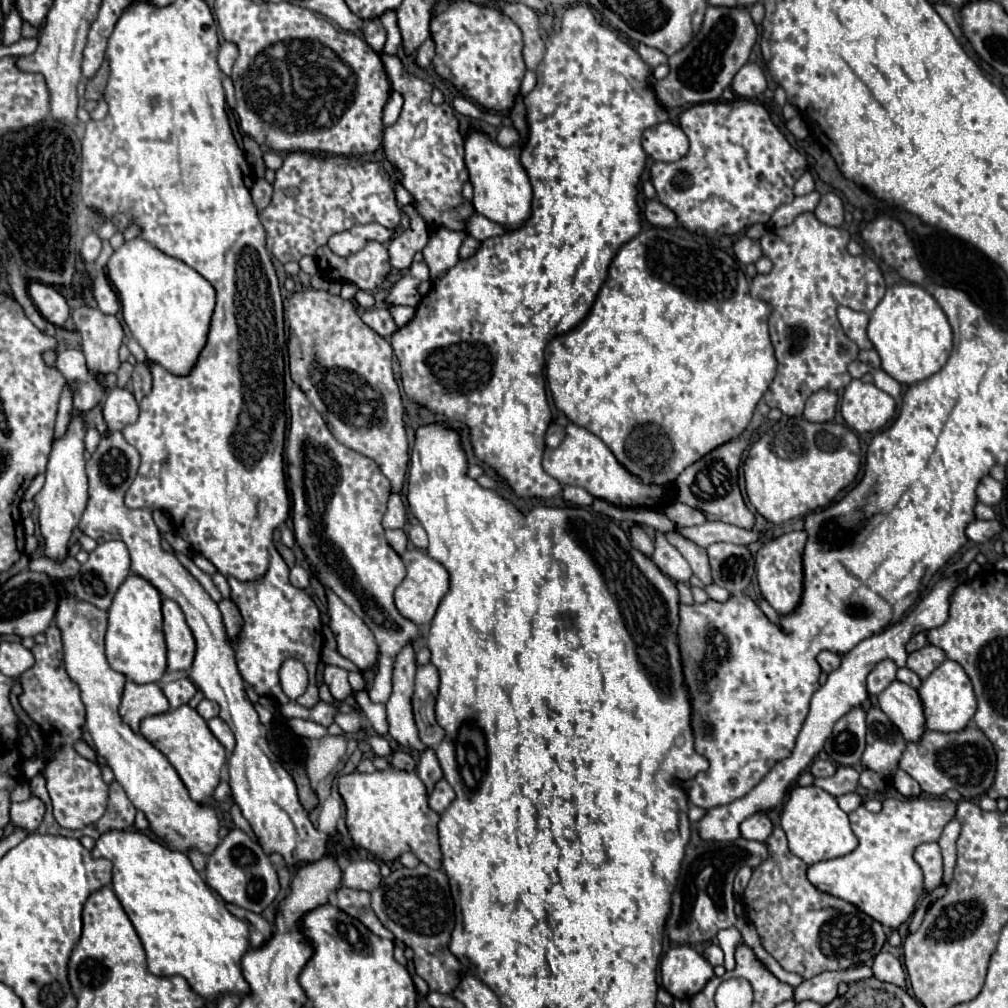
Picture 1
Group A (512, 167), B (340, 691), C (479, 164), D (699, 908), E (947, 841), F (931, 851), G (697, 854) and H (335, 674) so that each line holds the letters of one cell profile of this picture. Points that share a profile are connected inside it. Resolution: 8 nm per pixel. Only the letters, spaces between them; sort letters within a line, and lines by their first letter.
A C
B H
D G
E
F

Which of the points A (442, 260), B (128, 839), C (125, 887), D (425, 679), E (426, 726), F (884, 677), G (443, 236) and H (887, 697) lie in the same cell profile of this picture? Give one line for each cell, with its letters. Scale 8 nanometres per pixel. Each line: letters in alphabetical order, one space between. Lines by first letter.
A G
B C
D E
F
H

